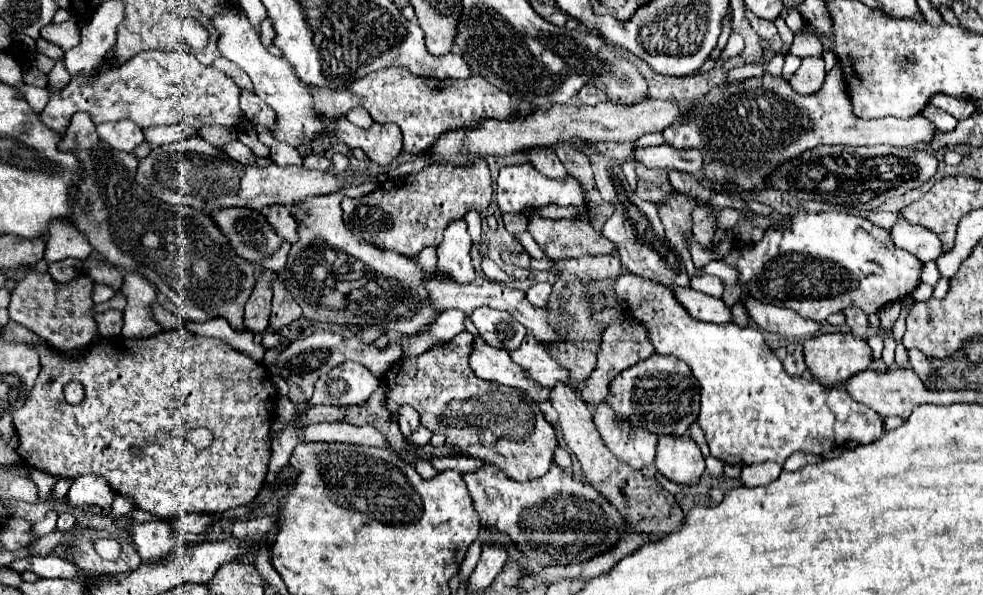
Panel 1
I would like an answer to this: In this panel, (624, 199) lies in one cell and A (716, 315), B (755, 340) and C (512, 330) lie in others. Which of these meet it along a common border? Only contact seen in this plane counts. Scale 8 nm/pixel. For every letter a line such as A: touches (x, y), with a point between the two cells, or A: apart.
A: touches (679, 286)
B: touches (647, 278)
C: apart

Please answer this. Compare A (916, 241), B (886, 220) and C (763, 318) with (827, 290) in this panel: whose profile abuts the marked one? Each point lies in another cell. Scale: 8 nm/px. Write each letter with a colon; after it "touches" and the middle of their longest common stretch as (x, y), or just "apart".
A: touches (903, 249)
B: touches (875, 223)
C: touches (784, 307)

